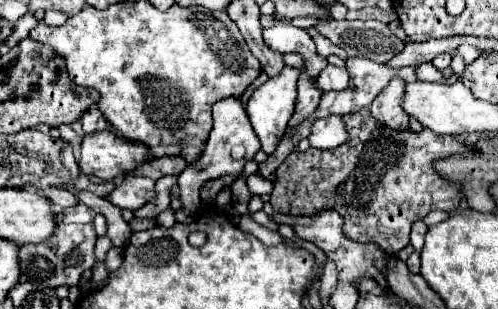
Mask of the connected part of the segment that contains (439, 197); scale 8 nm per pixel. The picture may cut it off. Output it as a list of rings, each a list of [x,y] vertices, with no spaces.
[[[360,110],[356,114],[342,116],[346,122],[346,130],[350,134],[350,142],[342,144],[334,150],[318,150],[308,148],[306,152],[294,150],[276,170],[276,180],[272,182],[272,208],[282,214],[312,214],[318,210],[336,210],[344,218],[344,234],[352,242],[372,242],[380,250],[388,254],[398,254],[404,246],[410,244],[410,228],[416,220],[422,220],[432,210],[456,210],[462,194],[458,188],[452,188],[450,182],[436,176],[432,168],[434,160],[454,156],[462,152],[464,142],[454,136],[438,136],[432,130],[422,130],[414,134],[410,130],[396,132],[372,118],[368,110]]]

